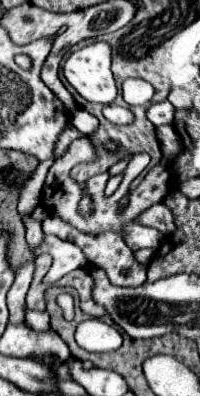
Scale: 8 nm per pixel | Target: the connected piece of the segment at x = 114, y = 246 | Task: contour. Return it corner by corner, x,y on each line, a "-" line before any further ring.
45,217
41,221
41,227
43,227
43,233
45,235
55,235
59,239
65,239
65,241
71,241
75,243
87,257
89,263
93,263
95,267
101,267
105,269
109,281
117,287
137,287
137,285
143,285
147,281
147,267
140,265
135,257
133,257
133,251
125,245
125,241
121,241
121,235
117,233
101,233
101,235
85,235
85,233
79,233
77,229
65,225
65,221
61,221
59,217

